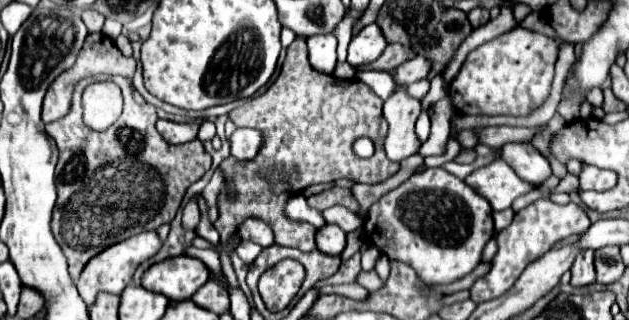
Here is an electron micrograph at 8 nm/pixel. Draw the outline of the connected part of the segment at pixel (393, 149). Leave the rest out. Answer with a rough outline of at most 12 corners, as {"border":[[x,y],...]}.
{"border":[[397,84],[383,106],[385,152],[393,162],[421,146],[421,102]]}

